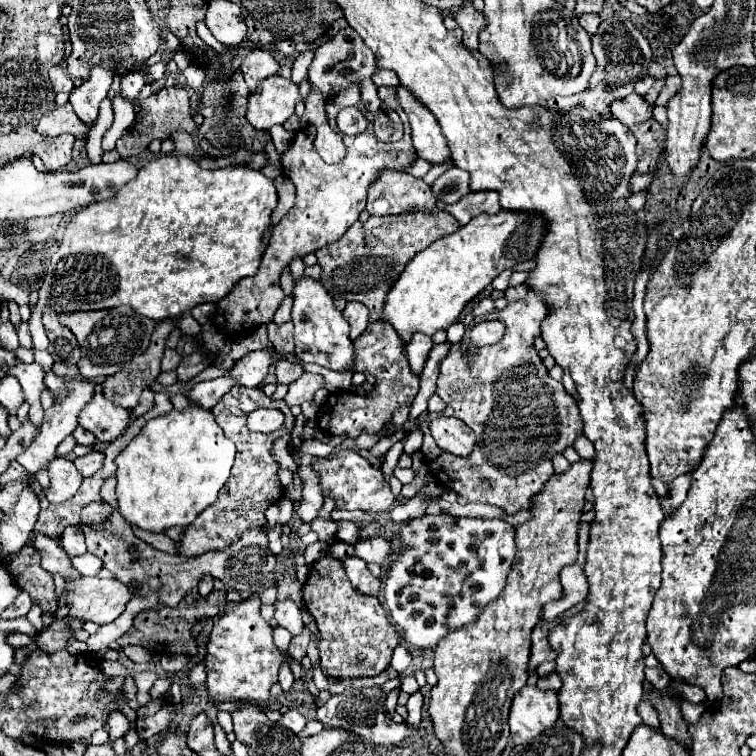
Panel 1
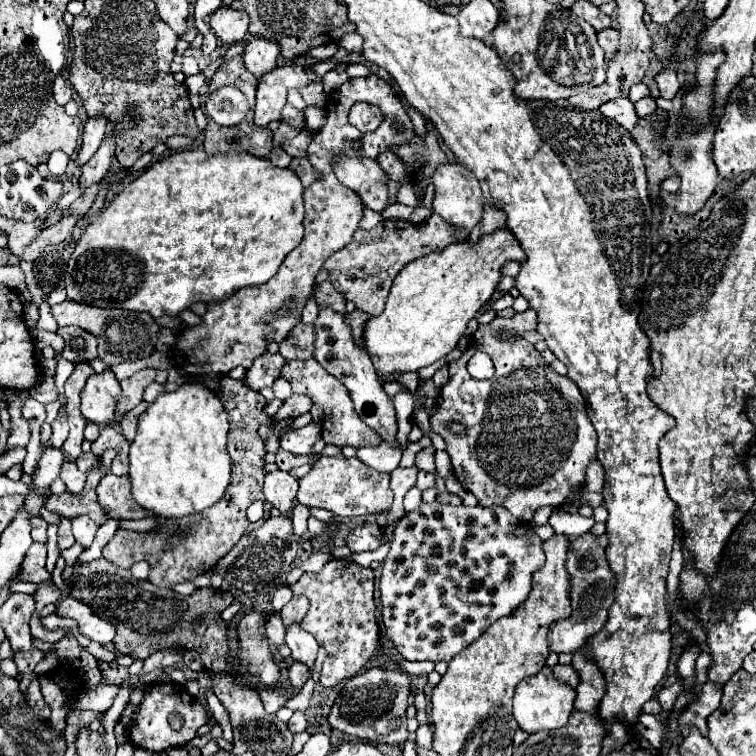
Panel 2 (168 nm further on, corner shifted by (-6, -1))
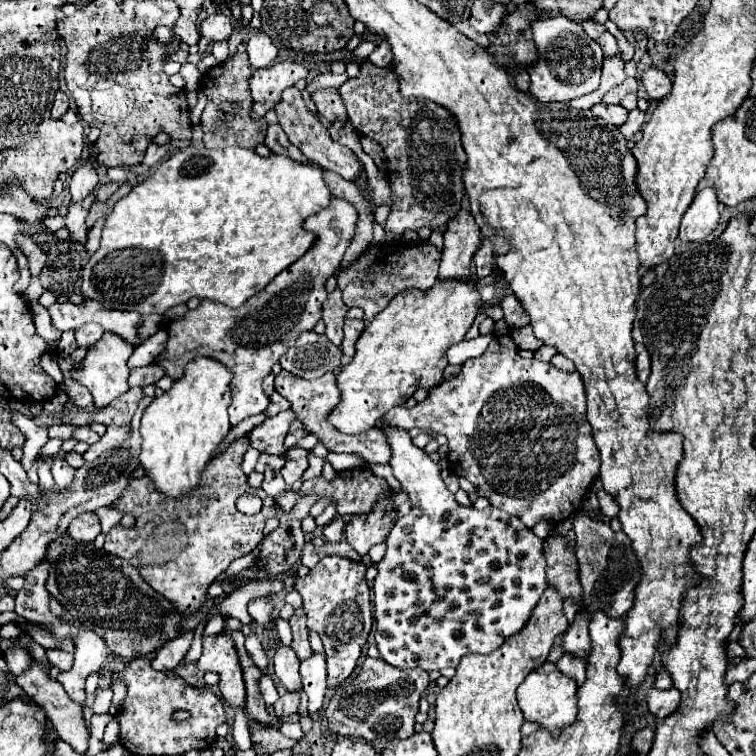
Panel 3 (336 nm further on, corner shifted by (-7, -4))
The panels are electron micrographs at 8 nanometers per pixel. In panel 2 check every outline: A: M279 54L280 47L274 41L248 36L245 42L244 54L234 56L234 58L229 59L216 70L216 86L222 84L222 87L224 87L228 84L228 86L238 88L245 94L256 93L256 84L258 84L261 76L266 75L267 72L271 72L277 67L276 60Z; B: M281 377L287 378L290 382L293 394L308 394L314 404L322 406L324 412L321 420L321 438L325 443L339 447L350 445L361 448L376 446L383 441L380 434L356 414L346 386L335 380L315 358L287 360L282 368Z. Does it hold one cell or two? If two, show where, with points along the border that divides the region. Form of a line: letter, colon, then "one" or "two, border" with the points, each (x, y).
A: two, border (242, 55), (244, 67), (258, 79)
B: one

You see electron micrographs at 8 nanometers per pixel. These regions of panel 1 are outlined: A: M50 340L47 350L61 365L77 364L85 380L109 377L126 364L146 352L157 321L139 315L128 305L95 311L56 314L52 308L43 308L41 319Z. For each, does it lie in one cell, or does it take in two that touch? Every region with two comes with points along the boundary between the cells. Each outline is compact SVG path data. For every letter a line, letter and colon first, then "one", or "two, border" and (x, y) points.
A: two, border (57, 314), (57, 319), (77, 340), (80, 350), (77, 364)

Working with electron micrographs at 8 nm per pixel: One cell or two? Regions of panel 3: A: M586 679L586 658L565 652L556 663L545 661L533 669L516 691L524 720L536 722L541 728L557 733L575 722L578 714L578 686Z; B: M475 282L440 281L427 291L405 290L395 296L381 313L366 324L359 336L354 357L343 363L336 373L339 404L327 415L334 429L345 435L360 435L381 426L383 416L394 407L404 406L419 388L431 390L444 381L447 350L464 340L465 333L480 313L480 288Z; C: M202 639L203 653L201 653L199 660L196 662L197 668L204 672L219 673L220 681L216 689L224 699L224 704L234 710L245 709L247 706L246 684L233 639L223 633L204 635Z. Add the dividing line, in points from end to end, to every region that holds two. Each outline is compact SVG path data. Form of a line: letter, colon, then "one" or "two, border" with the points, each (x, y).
A: two, border (556, 663), (556, 666), (565, 673), (569, 673), (578, 685)
B: one
C: one

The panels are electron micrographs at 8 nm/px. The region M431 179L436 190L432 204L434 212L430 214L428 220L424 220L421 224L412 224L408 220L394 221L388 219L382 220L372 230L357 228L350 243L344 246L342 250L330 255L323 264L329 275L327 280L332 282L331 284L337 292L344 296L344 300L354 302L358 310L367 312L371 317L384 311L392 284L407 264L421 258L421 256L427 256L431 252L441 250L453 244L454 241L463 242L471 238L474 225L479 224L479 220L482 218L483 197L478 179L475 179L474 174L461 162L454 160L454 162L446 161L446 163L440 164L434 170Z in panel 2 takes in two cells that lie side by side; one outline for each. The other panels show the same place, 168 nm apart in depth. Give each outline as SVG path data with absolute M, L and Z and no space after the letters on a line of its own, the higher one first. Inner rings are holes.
M458 160L440 164L434 170L431 179L436 188L432 204L433 211L442 216L442 219L457 227L458 242L471 238L471 231L474 225L479 224L483 212L483 197L478 179L475 179L474 174Z
M437 212L430 214L421 224L412 224L408 220L382 220L372 230L357 228L350 243L330 255L323 267L329 275L327 280L344 296L344 300L354 302L358 310L372 317L384 311L392 284L407 264L454 241L457 241L457 227L442 219Z

